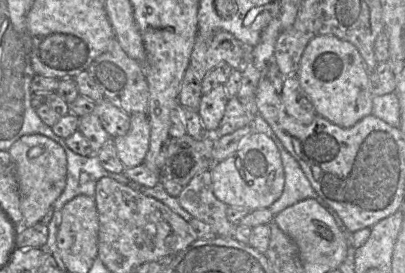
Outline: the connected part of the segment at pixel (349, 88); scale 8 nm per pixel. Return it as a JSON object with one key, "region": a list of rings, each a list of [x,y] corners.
{"region":[[[320,35],[305,47],[295,78],[317,115],[341,128],[350,128],[372,114],[369,75],[364,59],[353,44],[333,35]]]}

